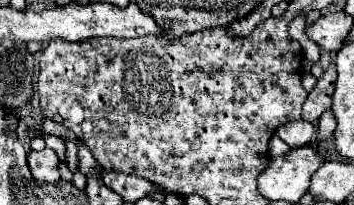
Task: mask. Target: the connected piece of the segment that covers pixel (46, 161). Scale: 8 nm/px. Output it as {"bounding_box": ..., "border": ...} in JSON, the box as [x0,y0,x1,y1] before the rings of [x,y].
{"bounding_box":[27,149,61,183],"border":[[[43,149],[43,151],[31,151],[27,157],[27,163],[31,167],[33,179],[39,183],[57,183],[61,179],[57,171],[57,155],[53,149]]]}

